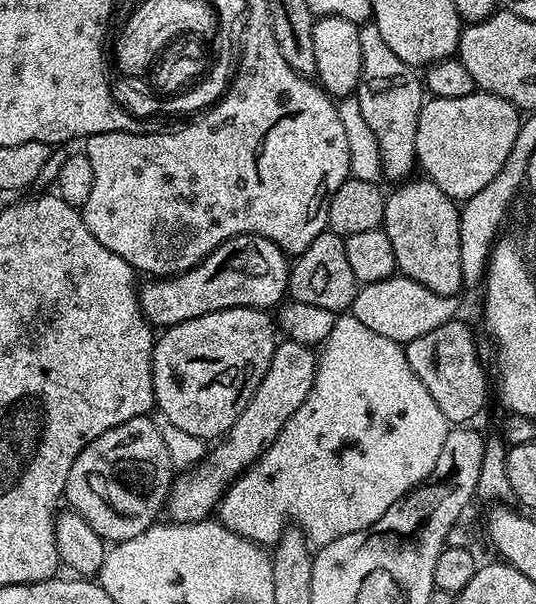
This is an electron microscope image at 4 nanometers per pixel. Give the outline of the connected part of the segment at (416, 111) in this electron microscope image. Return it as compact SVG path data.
M368 21L359 29L361 37L361 81L357 98L361 117L373 129L373 137L377 137L377 145L381 149L382 178L403 181L416 170L417 160L417 121L425 102L425 83L420 72L410 67L389 45L385 37L381 37L381 29L377 29L374 21Z

